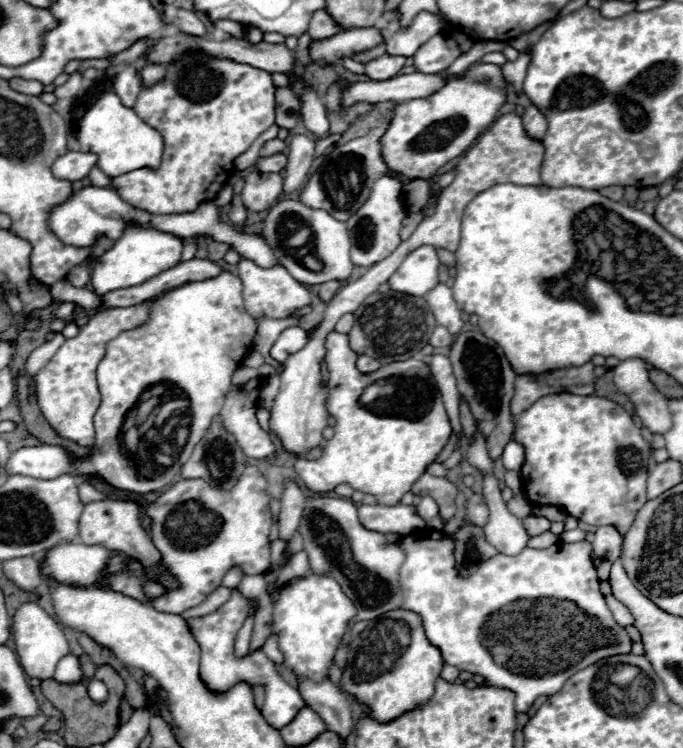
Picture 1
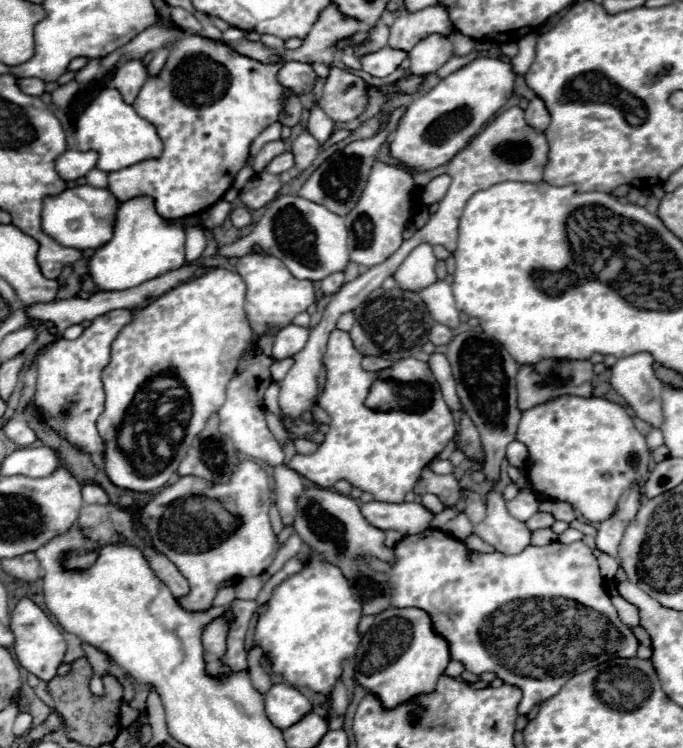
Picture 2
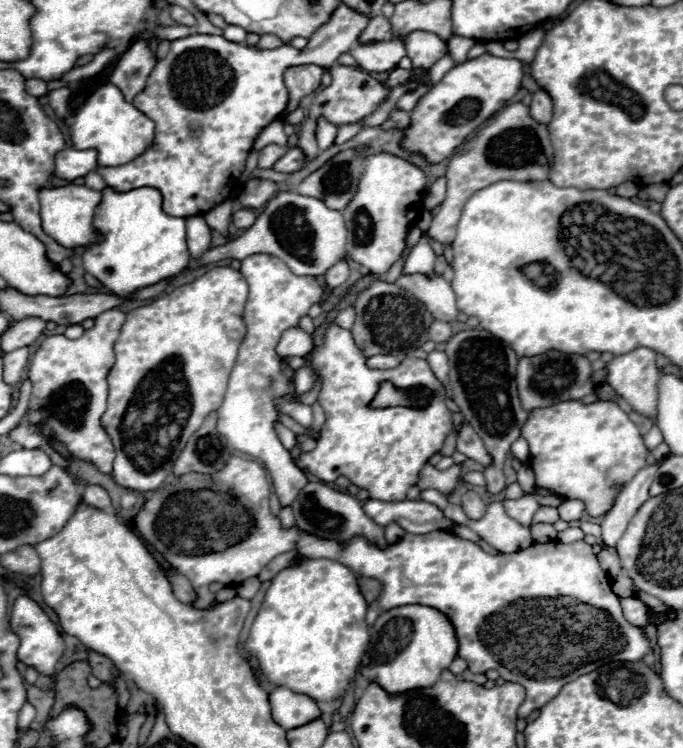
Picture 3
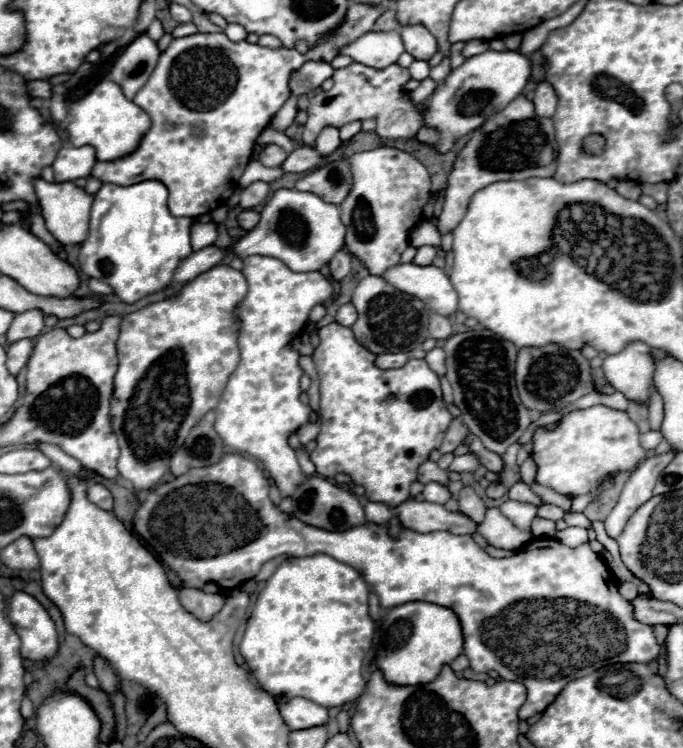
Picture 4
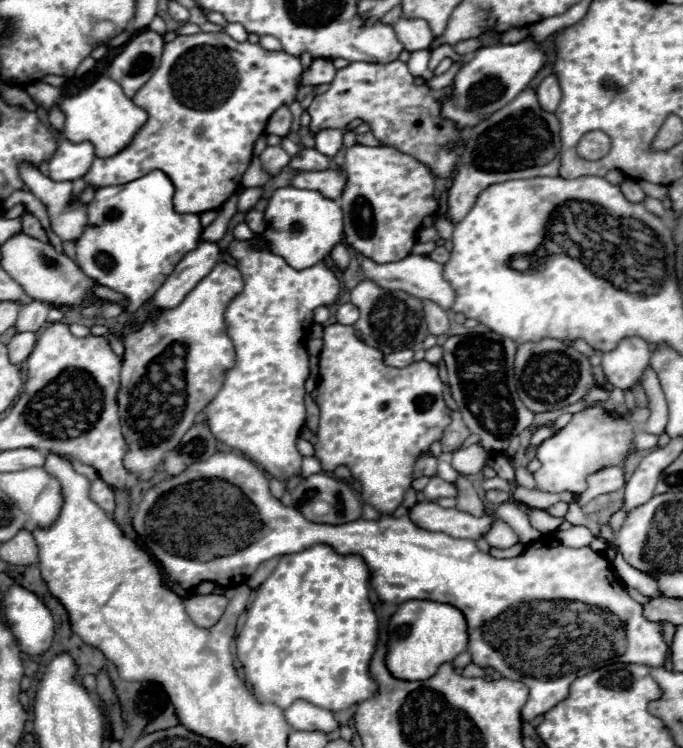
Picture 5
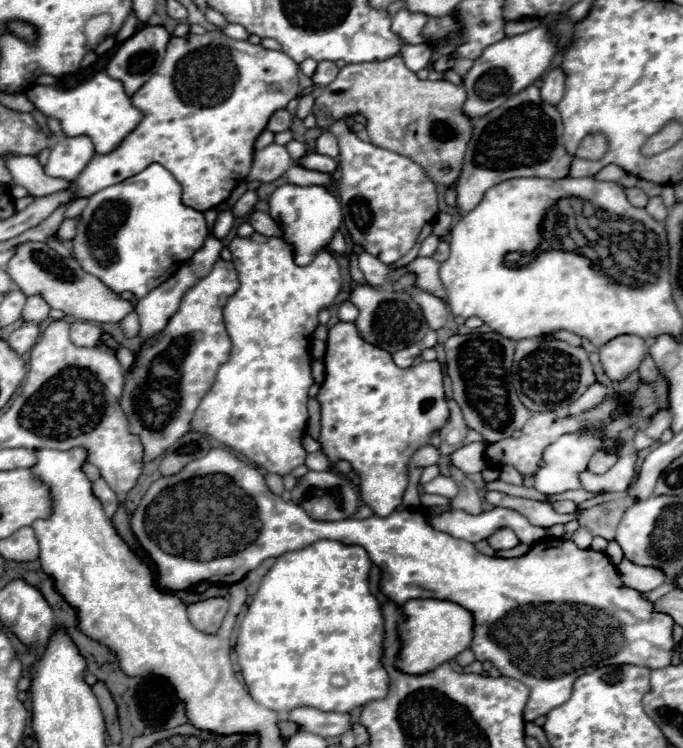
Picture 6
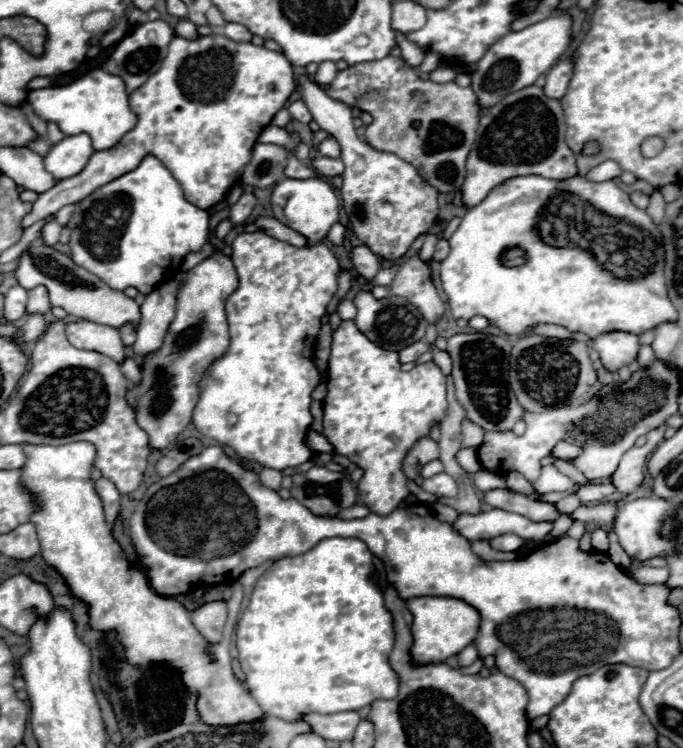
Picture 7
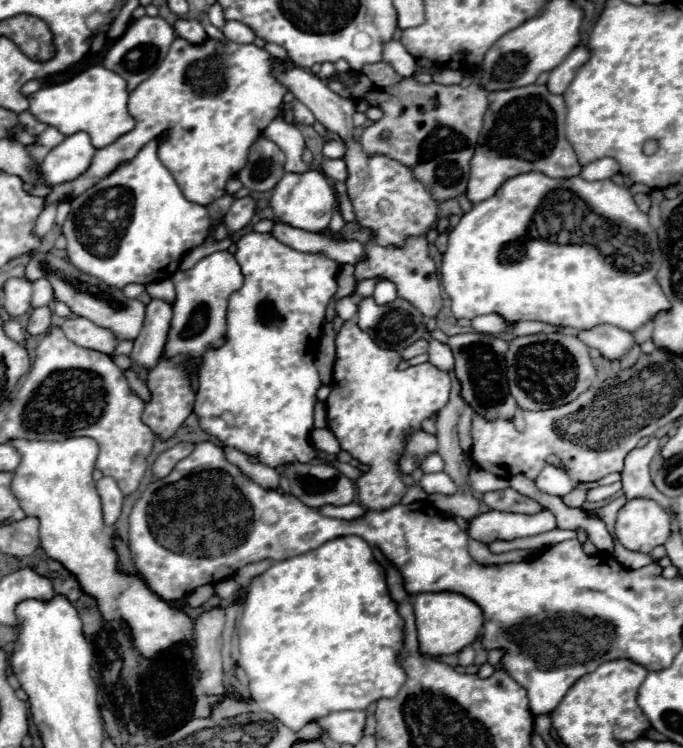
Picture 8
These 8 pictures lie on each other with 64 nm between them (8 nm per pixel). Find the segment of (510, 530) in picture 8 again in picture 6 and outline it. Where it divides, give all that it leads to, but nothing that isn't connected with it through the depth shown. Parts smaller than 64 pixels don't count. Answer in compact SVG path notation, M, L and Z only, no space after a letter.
M492 508L490 512L482 512L478 516L462 510L452 510L438 516L430 514L430 522L436 530L444 530L454 538L468 542L480 542L500 528L510 528L512 532L516 532L518 540L528 546L540 542L546 536L546 528L530 524L522 514L508 508Z

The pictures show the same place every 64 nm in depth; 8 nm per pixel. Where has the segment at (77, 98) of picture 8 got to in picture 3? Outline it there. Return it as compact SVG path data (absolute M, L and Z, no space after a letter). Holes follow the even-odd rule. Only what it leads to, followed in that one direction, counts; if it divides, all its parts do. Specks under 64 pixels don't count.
M38 78L26 80L26 90L28 90L28 94L32 94L32 96L44 96L44 94L48 94L46 82L44 82L44 80L38 80ZM106 82L98 86L90 94L90 98L78 108L70 134L76 148L96 148L98 166L120 166L140 156L152 144L154 124L136 106L126 102L122 92L114 84Z

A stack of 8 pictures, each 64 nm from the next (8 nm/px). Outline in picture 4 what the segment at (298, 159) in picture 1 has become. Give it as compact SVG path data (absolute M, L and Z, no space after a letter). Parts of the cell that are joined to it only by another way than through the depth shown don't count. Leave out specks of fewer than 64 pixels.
M352 62L346 68L340 68L332 76L334 86L328 92L318 92L308 106L308 122L304 124L302 140L306 146L314 146L316 136L322 128L334 126L342 128L354 120L374 118L374 132L386 140L416 140L420 128L424 128L424 104L416 104L410 94L404 90L404 84L410 80L408 68L400 64L390 64L388 68L368 68L360 62Z

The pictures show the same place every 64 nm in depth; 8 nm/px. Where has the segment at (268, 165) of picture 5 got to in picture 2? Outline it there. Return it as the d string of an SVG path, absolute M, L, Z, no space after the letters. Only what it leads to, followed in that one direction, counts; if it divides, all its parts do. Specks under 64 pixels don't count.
M268 142L260 152L258 152L258 156L256 156L256 160L254 160L254 170L256 172L262 172L276 156L280 156L280 154L284 154L286 152L286 146L284 146L284 142Z

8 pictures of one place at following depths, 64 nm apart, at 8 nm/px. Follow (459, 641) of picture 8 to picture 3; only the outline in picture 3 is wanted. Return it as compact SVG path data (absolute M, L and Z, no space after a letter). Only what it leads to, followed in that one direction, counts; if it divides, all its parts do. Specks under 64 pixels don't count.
M422 604L398 606L382 612L370 632L374 634L370 650L360 664L360 672L368 680L376 680L390 694L432 686L458 652L456 630L452 628L448 616L444 616L436 608L428 608Z

